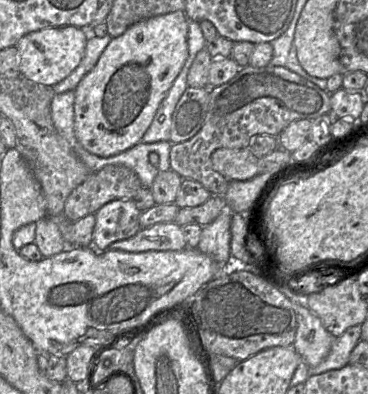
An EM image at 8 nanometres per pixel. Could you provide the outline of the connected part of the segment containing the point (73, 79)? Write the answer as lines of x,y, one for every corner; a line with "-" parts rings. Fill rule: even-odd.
109,34
104,37
89,35
81,62
68,77
53,86
55,94
74,91
81,79
94,68
112,38

